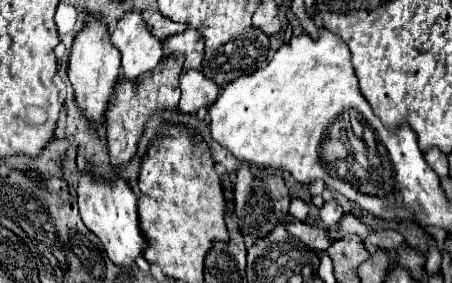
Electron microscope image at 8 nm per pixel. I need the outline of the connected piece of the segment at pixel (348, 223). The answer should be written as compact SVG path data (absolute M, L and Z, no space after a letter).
M346 214L346 216L342 218L340 230L338 230L340 236L344 236L344 234L358 234L360 238L366 238L370 232L372 232L372 228L366 226L366 224L362 224L362 222L360 222L356 216L352 216L352 214Z

